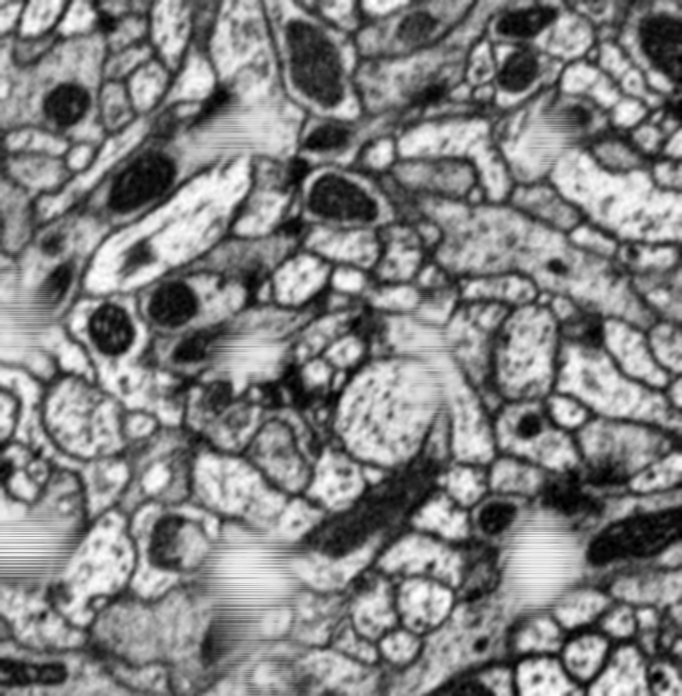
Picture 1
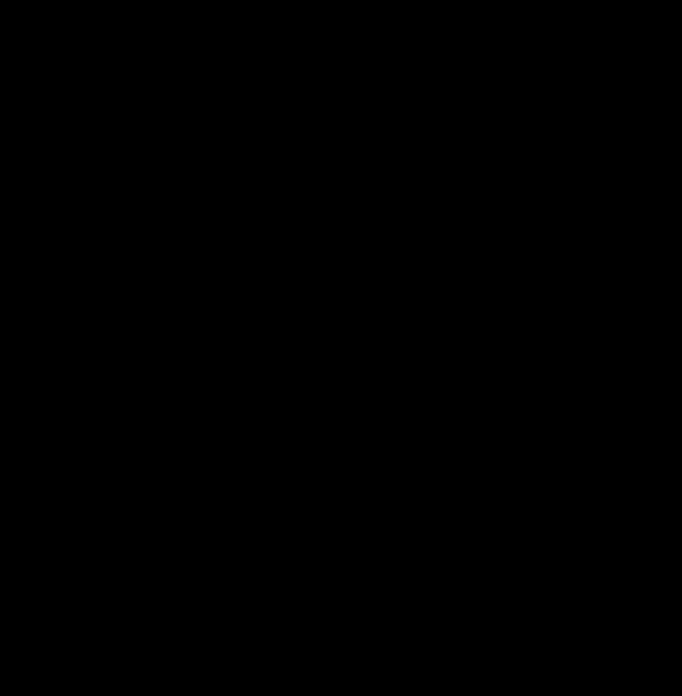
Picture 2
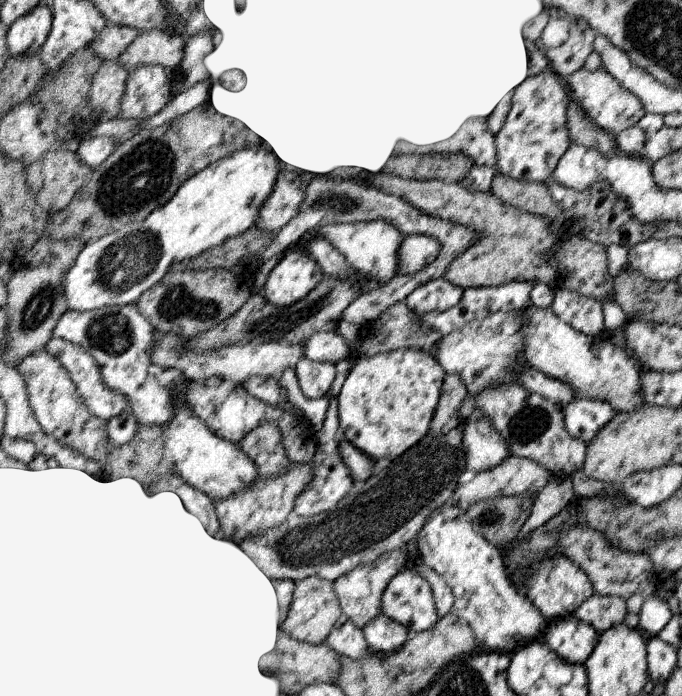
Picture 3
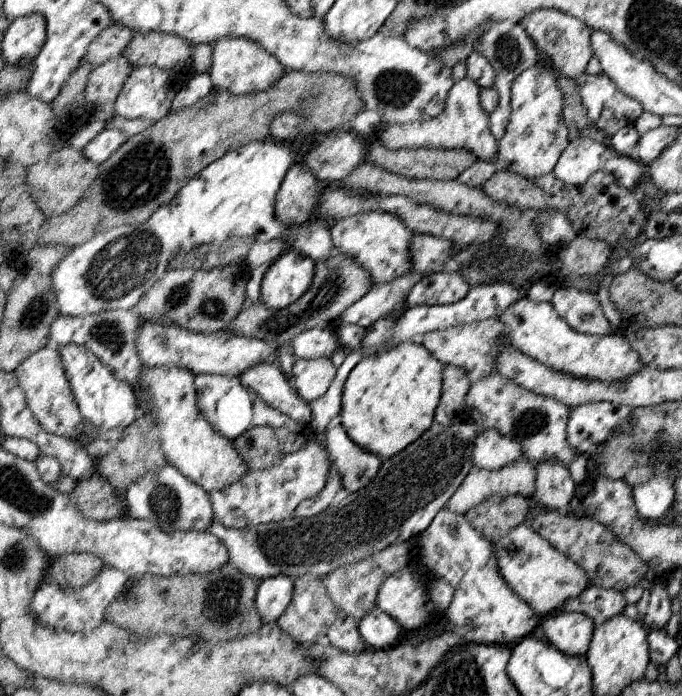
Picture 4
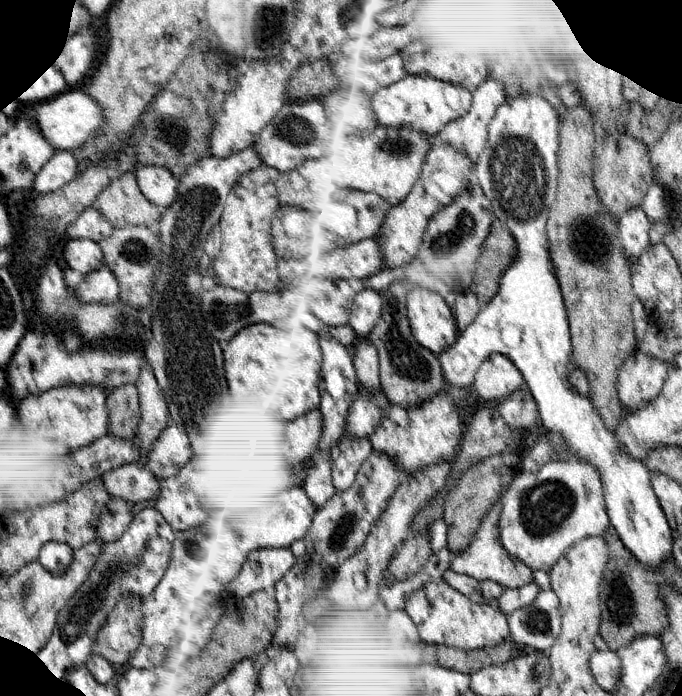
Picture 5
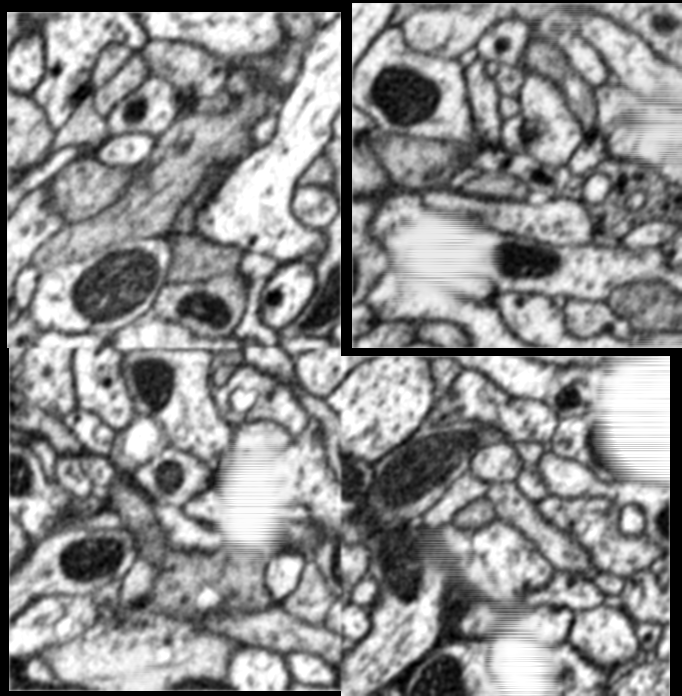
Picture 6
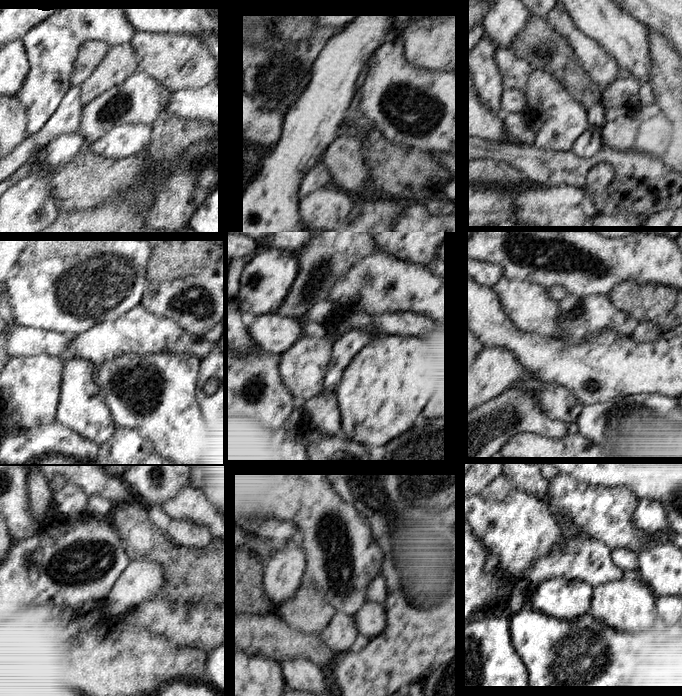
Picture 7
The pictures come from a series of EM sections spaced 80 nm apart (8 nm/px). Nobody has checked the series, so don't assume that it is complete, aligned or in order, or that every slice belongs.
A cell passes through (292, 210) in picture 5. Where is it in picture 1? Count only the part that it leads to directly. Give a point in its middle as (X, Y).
(275, 451)

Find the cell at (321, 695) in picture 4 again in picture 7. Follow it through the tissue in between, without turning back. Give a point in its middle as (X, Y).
(301, 675)

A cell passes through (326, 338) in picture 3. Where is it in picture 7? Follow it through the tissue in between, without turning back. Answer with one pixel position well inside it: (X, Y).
(272, 334)

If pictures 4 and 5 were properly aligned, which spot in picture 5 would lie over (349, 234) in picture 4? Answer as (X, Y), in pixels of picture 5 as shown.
(440, 399)

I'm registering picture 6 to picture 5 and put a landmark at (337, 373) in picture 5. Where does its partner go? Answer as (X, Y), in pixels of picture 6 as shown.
(384, 341)

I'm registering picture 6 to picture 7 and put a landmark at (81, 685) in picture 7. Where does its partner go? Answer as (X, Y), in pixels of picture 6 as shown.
(92, 679)

